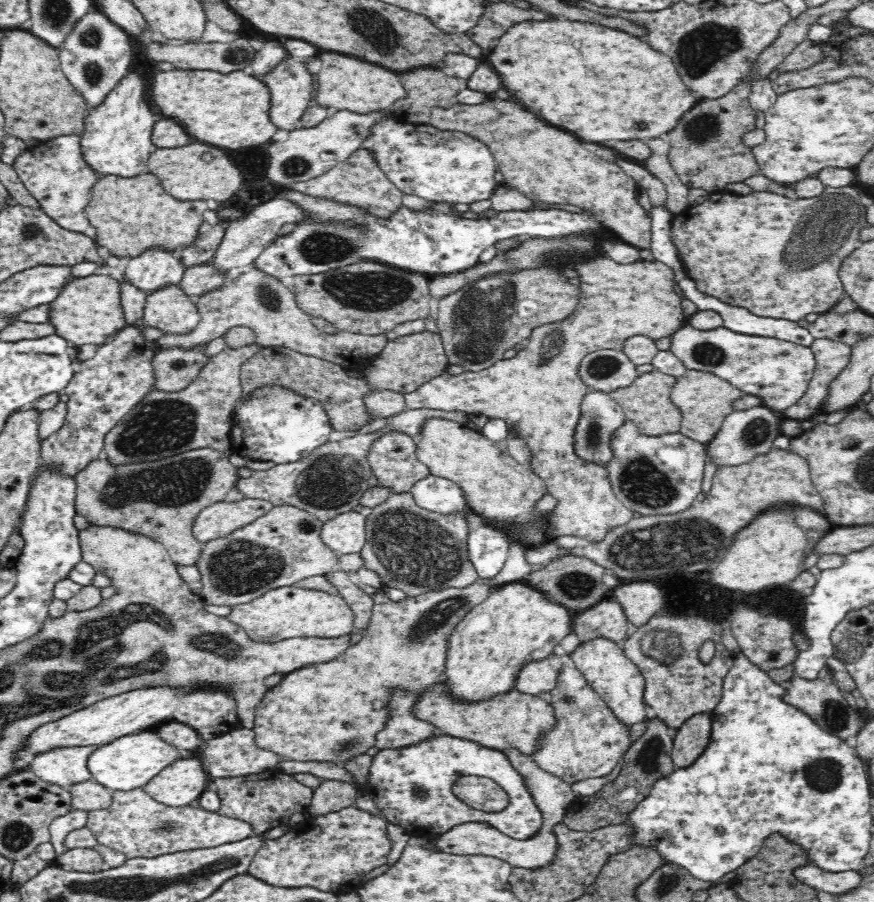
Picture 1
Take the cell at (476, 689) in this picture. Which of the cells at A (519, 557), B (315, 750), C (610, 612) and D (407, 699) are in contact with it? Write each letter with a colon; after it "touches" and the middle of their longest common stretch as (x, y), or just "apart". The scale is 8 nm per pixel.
A: touches (510, 582)
B: touches (455, 627)
C: touches (572, 624)
D: apart

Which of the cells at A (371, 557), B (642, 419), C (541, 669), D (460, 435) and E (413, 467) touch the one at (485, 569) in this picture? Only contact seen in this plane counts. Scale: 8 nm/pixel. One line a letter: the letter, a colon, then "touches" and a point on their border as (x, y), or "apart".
A: touches (469, 558)
B: apart
C: apart
D: touches (497, 531)
E: apart

